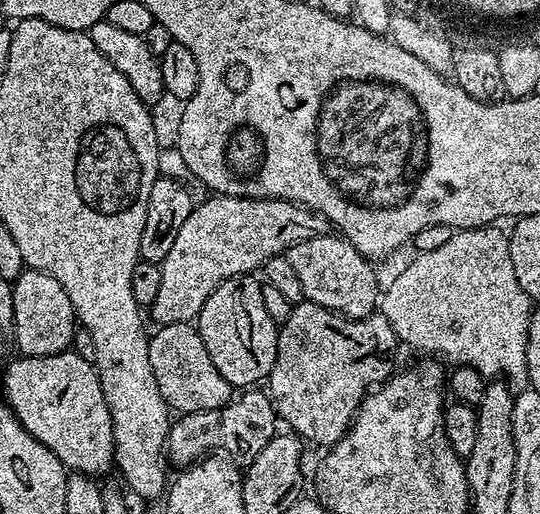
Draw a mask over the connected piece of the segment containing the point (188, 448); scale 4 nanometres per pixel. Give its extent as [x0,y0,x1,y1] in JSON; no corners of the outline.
[166,387,280,467]

